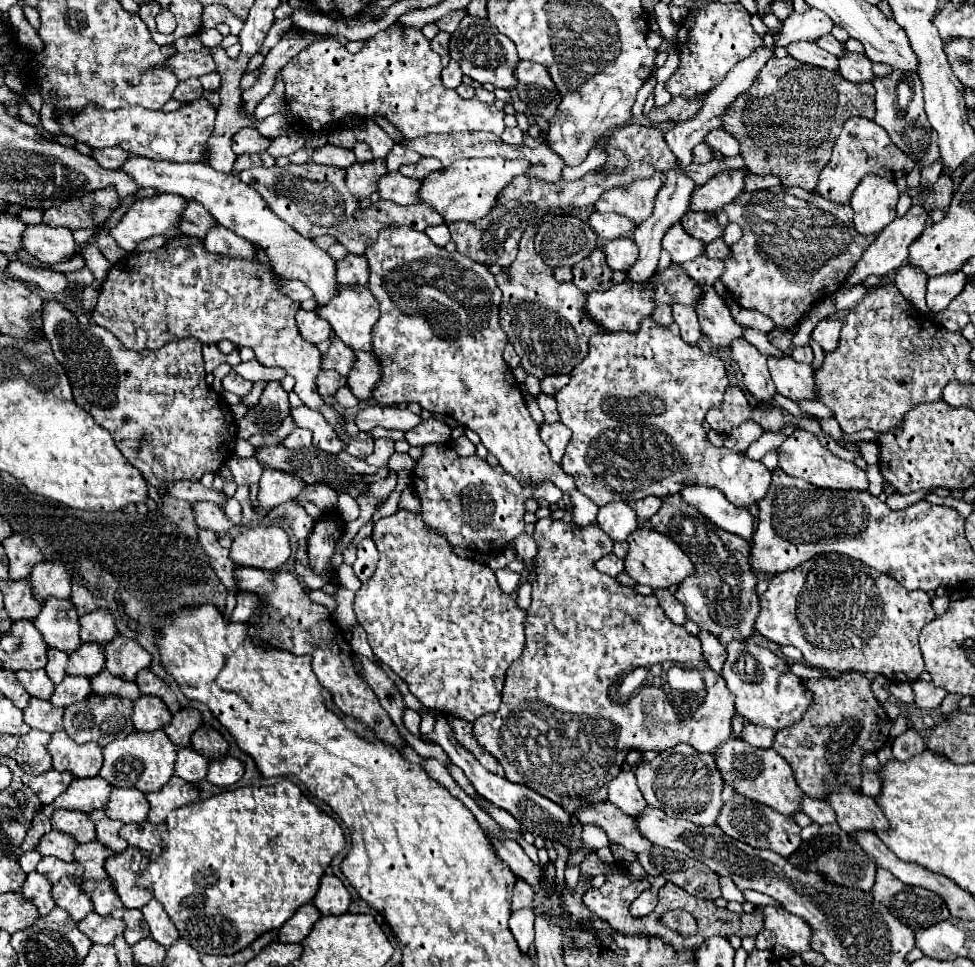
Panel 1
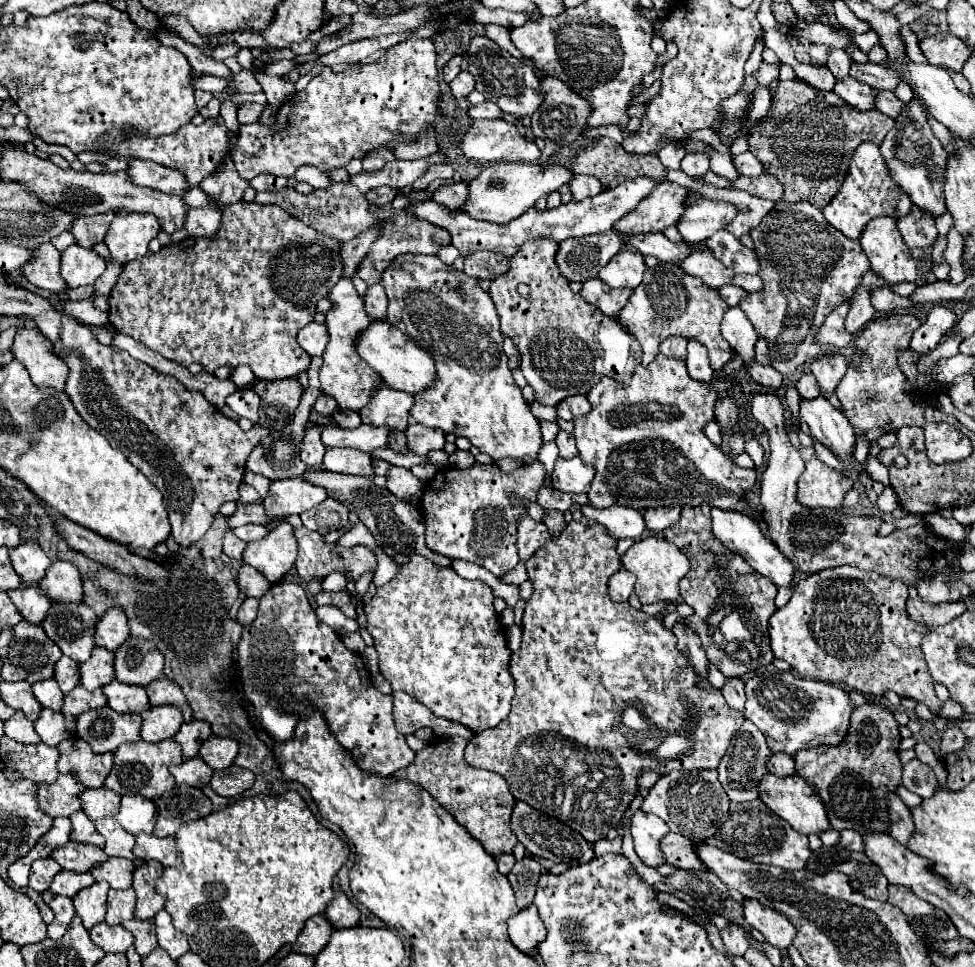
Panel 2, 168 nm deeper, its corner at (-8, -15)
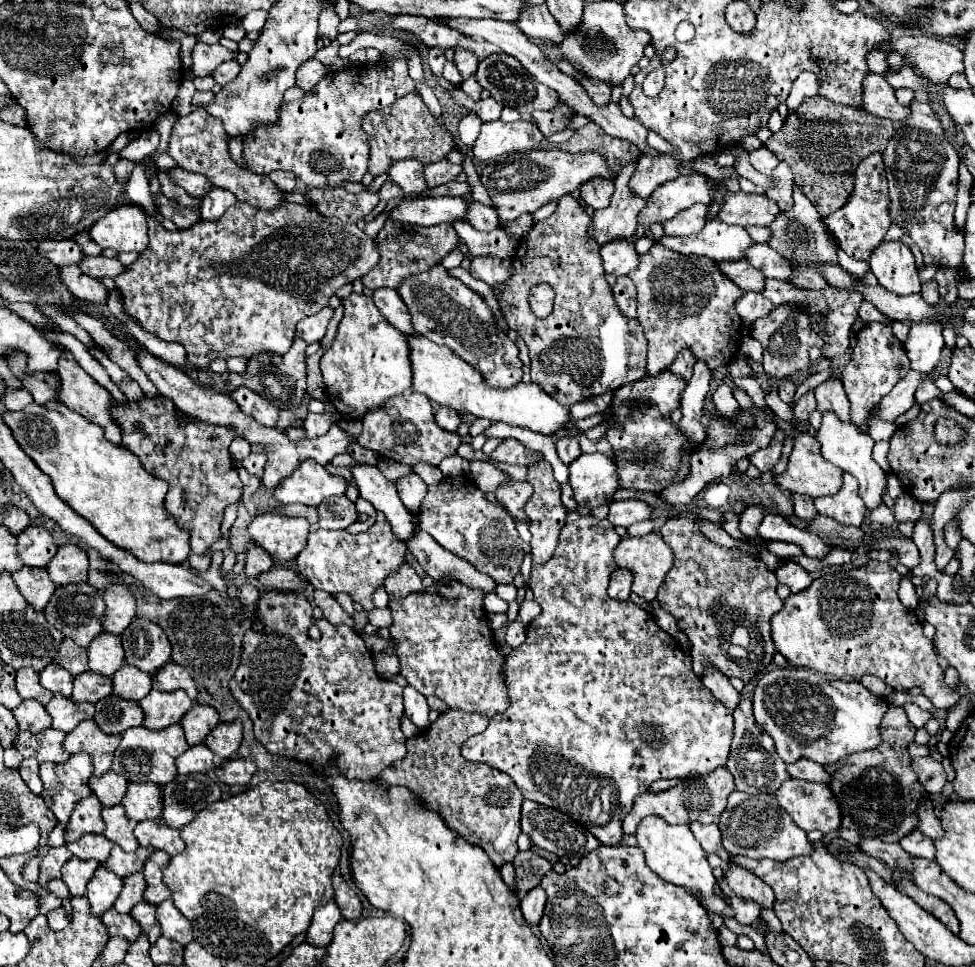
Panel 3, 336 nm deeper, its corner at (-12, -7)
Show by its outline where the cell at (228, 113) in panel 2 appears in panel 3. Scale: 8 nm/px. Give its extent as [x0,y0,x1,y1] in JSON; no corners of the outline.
[229,136,247,168]

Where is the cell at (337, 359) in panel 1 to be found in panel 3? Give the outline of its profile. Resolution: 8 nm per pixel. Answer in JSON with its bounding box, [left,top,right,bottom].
[321,292,411,418]

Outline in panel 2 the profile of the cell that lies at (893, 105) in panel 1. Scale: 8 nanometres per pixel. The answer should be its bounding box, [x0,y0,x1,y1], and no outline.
[881,102,947,218]

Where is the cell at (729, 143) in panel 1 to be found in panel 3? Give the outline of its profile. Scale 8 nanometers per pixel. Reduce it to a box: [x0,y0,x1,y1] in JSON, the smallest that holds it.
[749,146,779,176]

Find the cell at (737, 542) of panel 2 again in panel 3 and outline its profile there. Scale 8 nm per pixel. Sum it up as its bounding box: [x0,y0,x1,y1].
[775,560,813,594]

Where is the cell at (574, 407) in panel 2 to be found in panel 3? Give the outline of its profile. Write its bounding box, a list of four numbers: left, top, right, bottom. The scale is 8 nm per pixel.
[569,392,613,420]

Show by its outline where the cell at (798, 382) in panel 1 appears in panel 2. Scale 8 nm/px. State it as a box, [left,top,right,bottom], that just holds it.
[801,398,855,464]

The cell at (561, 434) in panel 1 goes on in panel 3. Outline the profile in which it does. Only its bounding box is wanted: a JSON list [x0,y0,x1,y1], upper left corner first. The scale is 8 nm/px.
[569,452,619,508]

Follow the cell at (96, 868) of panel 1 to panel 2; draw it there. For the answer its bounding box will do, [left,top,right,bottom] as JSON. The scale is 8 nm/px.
[91,858,141,888]

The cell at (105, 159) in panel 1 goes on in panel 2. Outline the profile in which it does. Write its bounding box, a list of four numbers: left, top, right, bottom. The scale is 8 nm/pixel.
[127,158,189,196]

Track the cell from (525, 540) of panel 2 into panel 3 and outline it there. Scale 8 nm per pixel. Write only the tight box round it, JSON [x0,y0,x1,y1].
[497,480,533,524]

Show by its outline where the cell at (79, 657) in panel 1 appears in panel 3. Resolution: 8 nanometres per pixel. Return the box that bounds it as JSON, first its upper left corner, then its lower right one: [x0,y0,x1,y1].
[89,632,123,678]

